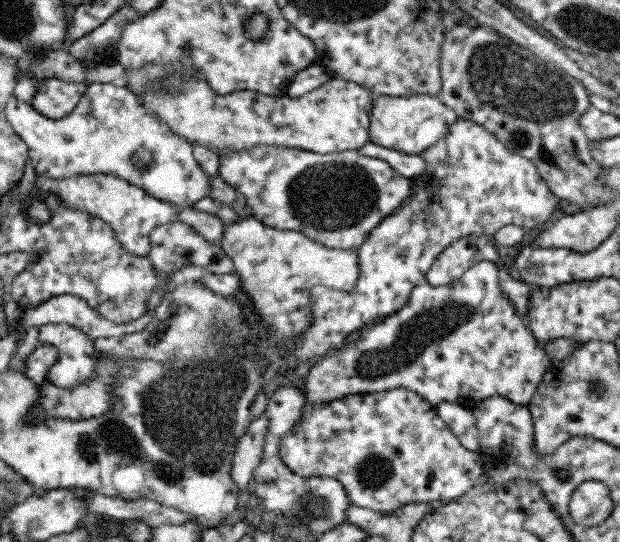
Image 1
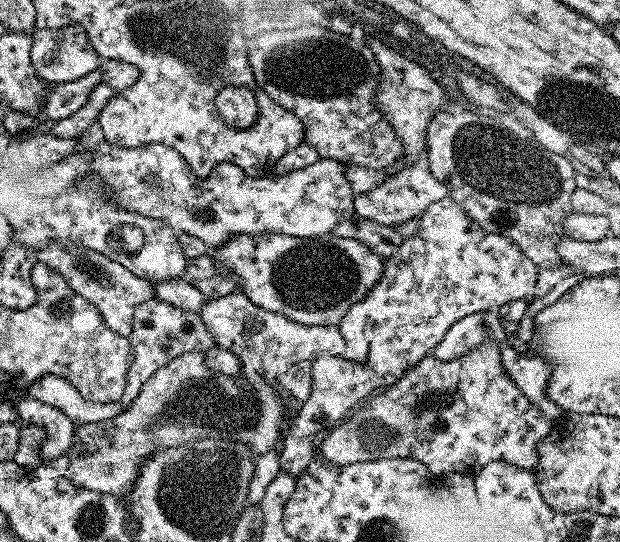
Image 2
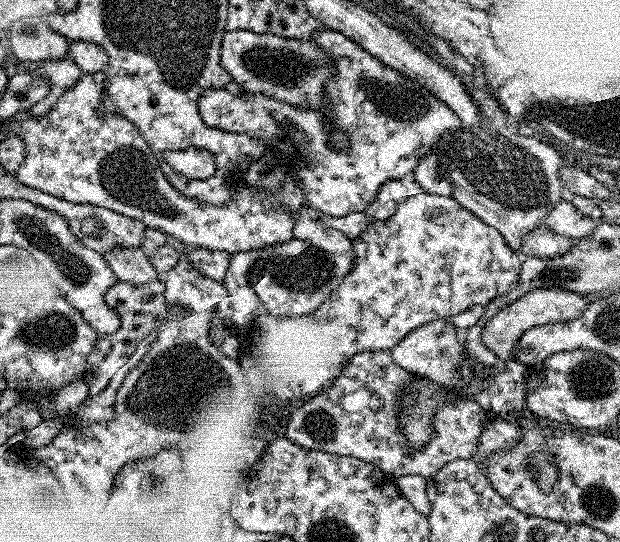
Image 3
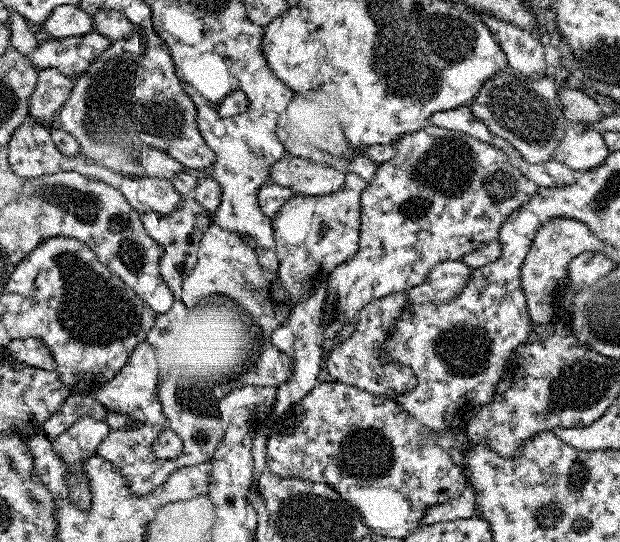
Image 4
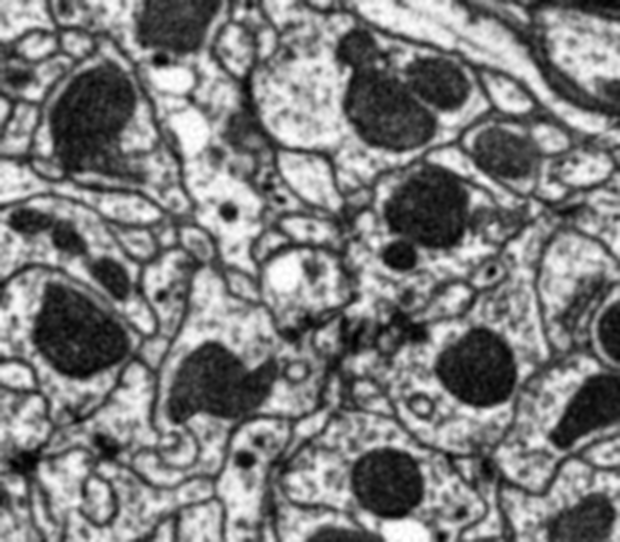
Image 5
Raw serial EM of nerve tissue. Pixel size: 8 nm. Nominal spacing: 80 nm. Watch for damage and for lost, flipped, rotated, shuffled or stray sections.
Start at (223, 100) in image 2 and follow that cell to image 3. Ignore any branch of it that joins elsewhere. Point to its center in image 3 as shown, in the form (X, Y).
(389, 120)

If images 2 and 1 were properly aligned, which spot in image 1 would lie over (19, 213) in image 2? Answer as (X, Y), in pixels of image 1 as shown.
(36, 132)

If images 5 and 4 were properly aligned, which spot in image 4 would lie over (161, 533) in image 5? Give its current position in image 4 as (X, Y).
(146, 528)

